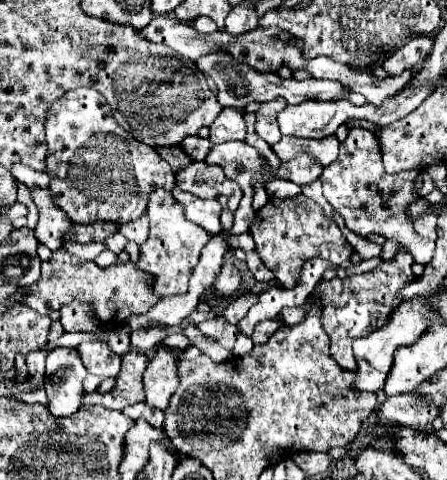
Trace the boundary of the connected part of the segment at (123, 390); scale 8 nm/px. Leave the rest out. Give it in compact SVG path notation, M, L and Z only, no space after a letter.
M131 350L123 354L121 372L117 376L117 384L106 394L98 392L85 393L83 406L102 405L111 410L123 410L125 406L137 404L145 400L143 394L143 372L147 368L147 356L139 350Z

